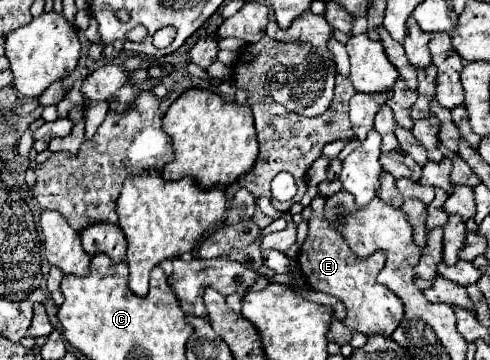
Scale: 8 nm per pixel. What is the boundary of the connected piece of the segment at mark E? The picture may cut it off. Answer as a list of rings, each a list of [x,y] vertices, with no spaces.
[[[316,196],[310,204],[312,206],[310,230],[308,230],[306,242],[300,248],[298,264],[300,264],[302,276],[314,290],[336,296],[346,306],[348,316],[342,322],[340,320],[332,322],[332,326],[328,330],[328,342],[348,344],[352,334],[356,334],[356,332],[360,332],[364,336],[374,336],[374,334],[390,336],[402,320],[404,306],[394,292],[390,292],[388,288],[384,288],[382,284],[376,282],[378,272],[386,264],[386,254],[374,252],[370,258],[354,256],[354,252],[344,242],[342,234],[336,228],[332,228],[332,224],[324,218],[324,204],[326,204],[326,200],[322,196]]]

